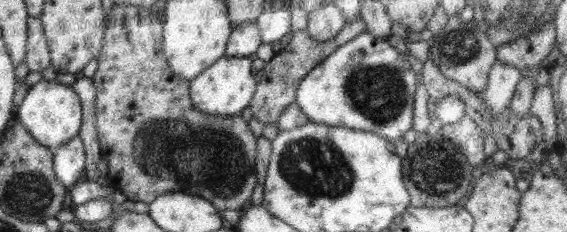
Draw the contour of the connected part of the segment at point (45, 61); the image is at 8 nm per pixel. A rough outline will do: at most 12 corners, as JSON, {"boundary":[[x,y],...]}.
{"boundary":[[31,17],[24,71],[51,66],[50,50],[40,17]]}

